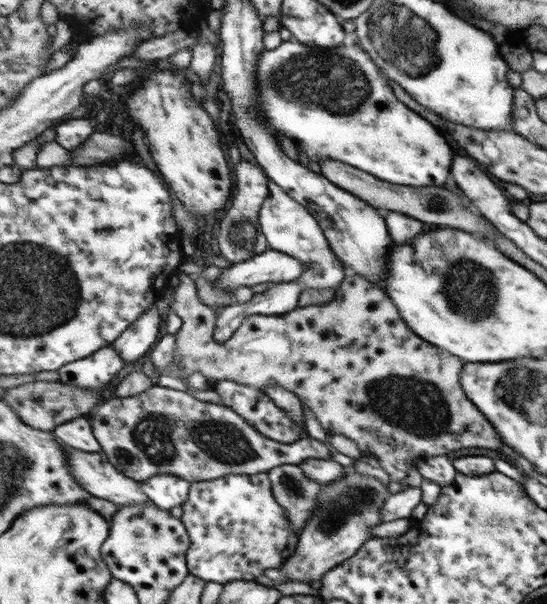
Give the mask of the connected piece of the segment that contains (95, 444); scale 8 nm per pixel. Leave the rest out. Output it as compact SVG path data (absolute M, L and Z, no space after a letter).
M81 416L64 423L62 426L57 426L53 434L57 440L79 451L89 453L102 451L102 444L94 434L93 423L88 417Z

